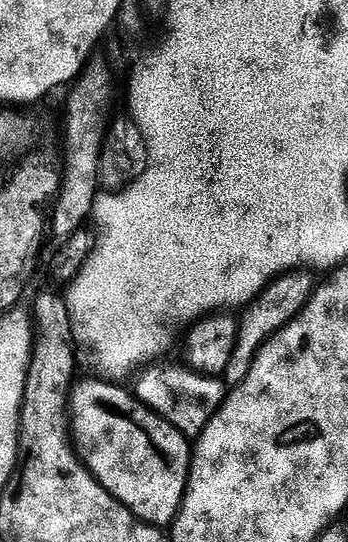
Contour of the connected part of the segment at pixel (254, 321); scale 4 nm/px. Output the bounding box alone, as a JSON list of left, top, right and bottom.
[222,271,314,387]

